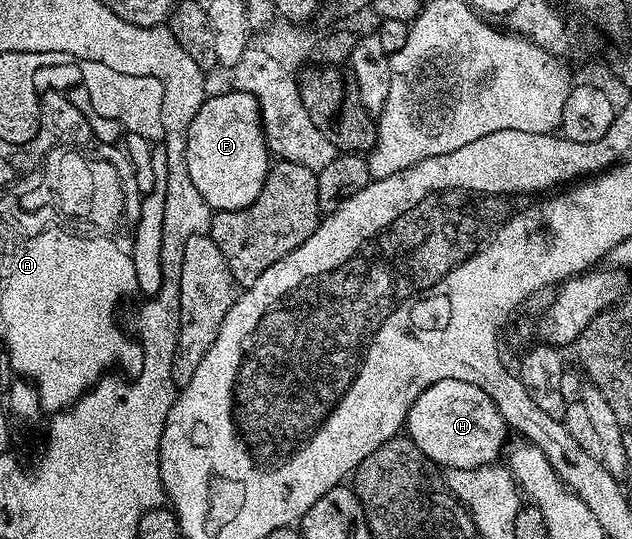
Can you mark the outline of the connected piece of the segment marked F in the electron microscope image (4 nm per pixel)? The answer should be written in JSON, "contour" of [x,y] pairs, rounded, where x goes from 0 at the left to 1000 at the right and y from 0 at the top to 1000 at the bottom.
{"contour":[[[361,169],[348,178],[329,176],[323,184],[296,234],[296,276],[290,280],[296,321],[305,345],[312,345],[312,360],[318,360],[321,373],[340,393],[381,390],[399,378],[407,360],[413,360],[422,317],[432,302],[432,289],[422,276],[421,249],[416,247],[415,212],[407,182],[391,171]]]}

